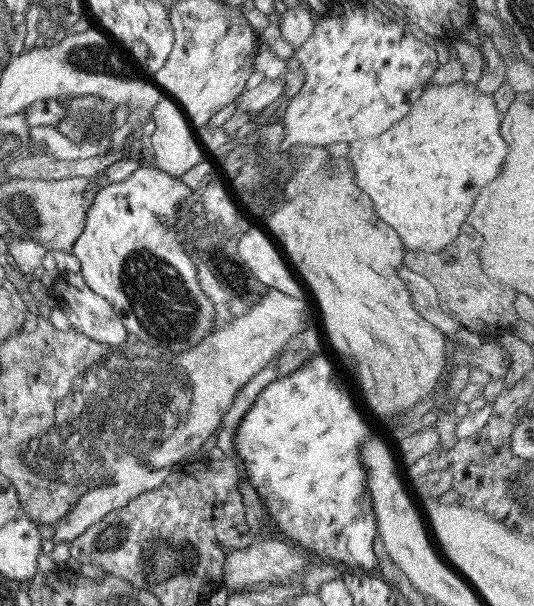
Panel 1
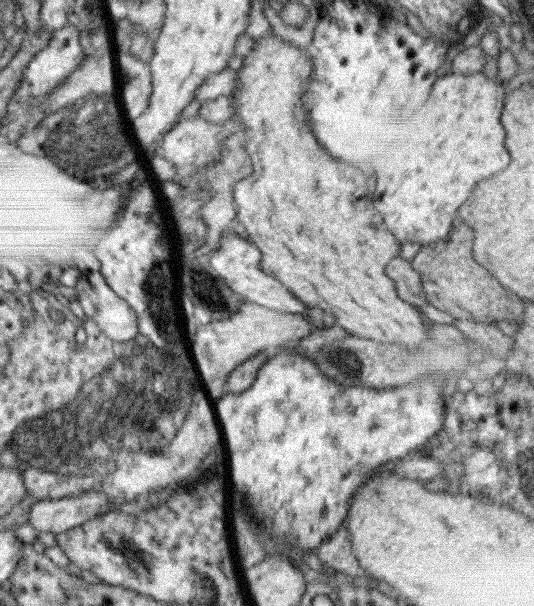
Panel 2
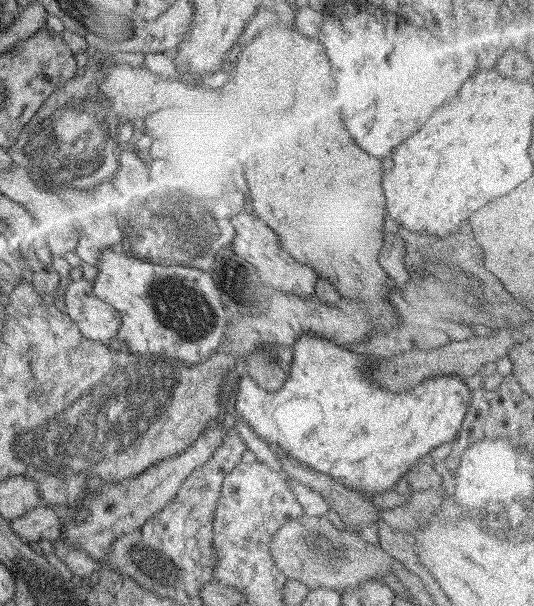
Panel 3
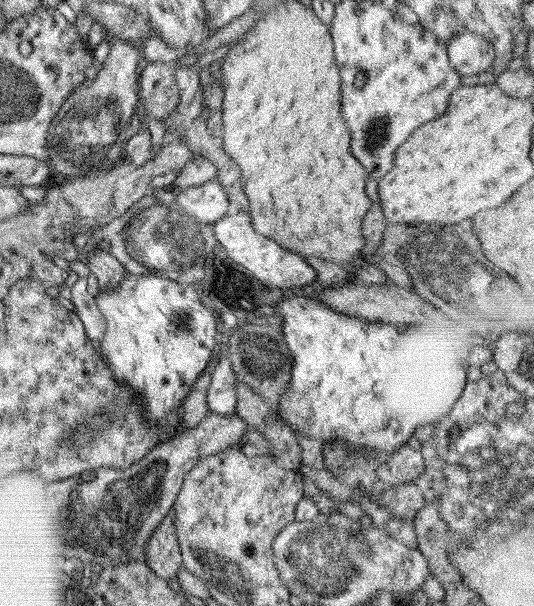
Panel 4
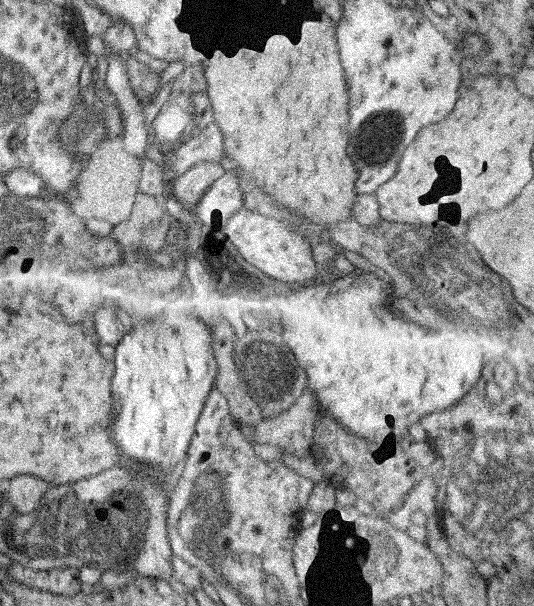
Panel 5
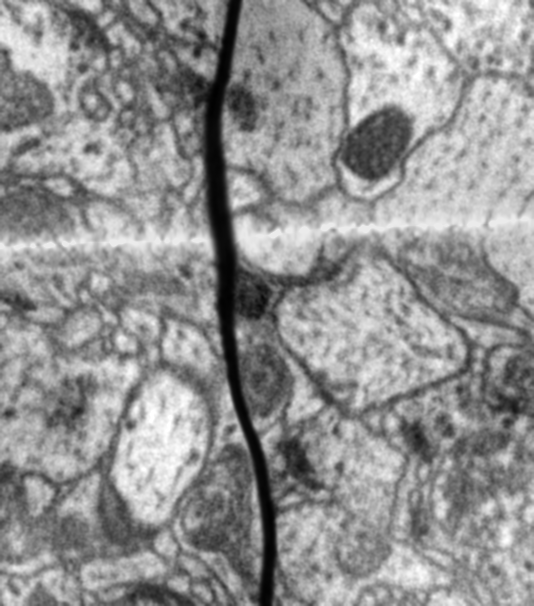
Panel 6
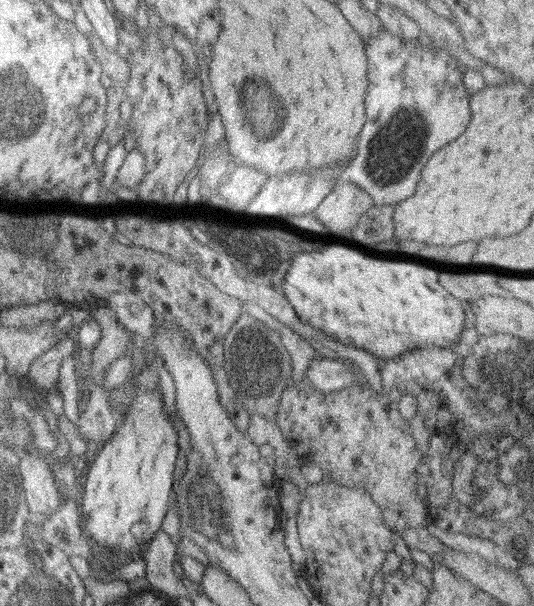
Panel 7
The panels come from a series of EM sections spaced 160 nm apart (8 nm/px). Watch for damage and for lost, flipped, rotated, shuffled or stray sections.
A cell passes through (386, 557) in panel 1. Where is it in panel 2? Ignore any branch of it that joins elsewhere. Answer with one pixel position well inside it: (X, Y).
(336, 549)

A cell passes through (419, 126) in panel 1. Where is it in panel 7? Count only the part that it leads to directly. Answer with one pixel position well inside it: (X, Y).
(491, 181)

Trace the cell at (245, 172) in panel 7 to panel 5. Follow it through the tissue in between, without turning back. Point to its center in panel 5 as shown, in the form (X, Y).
(208, 146)

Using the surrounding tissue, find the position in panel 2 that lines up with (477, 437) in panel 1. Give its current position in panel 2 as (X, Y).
(486, 426)

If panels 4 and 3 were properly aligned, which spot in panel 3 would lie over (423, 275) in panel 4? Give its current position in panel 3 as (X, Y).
(424, 282)

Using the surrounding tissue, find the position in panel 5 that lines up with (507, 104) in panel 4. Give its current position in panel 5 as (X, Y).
(508, 98)

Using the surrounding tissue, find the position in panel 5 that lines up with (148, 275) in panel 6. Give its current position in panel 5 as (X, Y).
(105, 276)

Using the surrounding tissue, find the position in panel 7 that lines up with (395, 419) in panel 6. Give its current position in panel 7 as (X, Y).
(401, 405)

